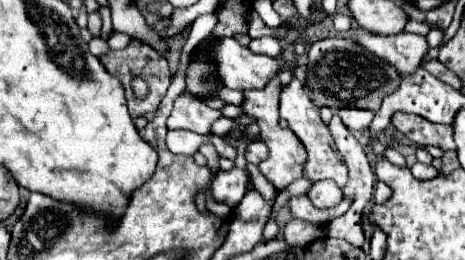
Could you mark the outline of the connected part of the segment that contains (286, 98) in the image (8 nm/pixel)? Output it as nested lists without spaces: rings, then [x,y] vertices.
[[[293,77],[289,85],[285,85],[281,89],[281,103],[279,103],[279,113],[281,119],[287,121],[289,129],[301,139],[301,143],[307,149],[307,163],[305,163],[305,177],[309,177],[311,181],[321,181],[321,179],[333,179],[339,187],[343,187],[349,179],[349,169],[327,129],[327,125],[321,121],[319,117],[319,107],[313,105],[307,89],[303,87],[303,83]]]

